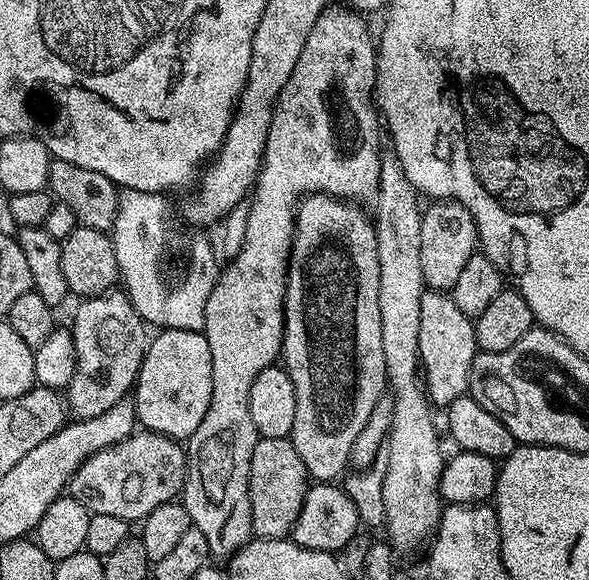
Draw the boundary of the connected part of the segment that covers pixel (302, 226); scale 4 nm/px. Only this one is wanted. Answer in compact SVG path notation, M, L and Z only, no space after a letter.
M312 193L302 198L294 215L294 242L290 248L290 266L286 272L286 302L284 303L284 335L282 336L281 360L292 379L292 387L296 391L296 423L290 432L300 459L304 463L307 474L315 482L330 483L341 475L350 465L352 443L356 443L356 435L360 435L364 423L368 423L368 415L372 415L372 407L384 396L388 389L386 380L386 364L384 363L384 343L380 339L380 259L376 251L376 231L369 212L366 213L361 204L351 203L341 197L332 197L329 193Z

